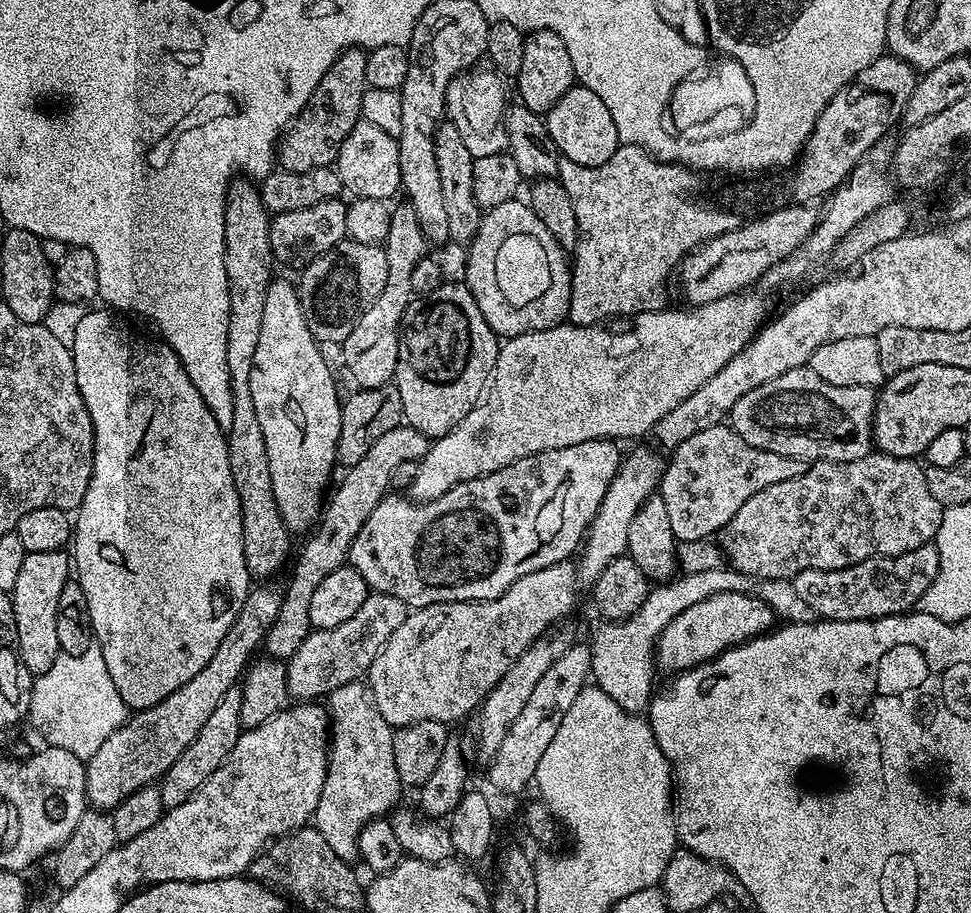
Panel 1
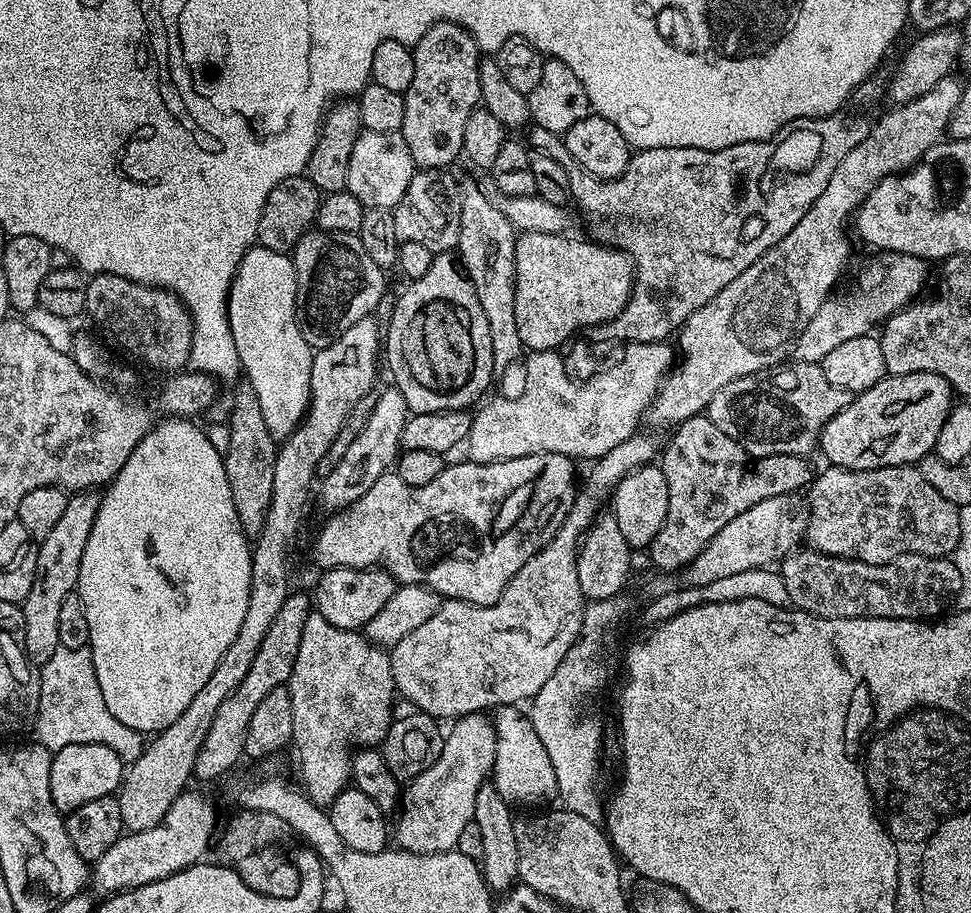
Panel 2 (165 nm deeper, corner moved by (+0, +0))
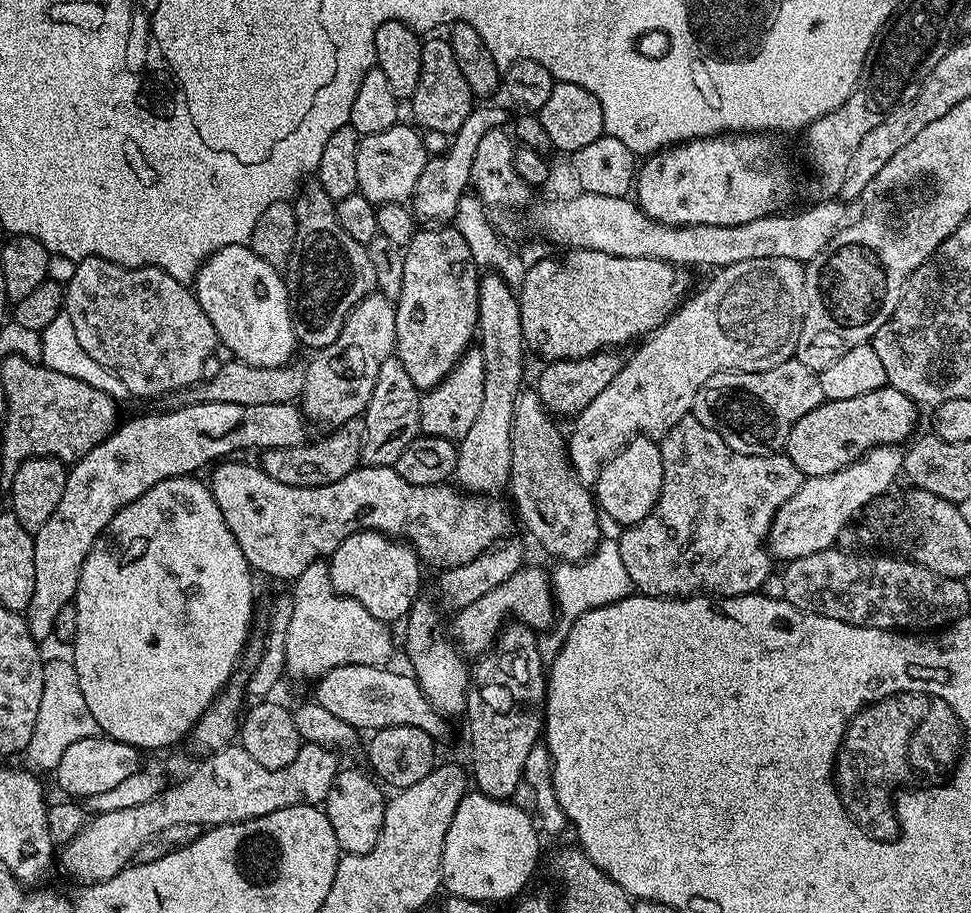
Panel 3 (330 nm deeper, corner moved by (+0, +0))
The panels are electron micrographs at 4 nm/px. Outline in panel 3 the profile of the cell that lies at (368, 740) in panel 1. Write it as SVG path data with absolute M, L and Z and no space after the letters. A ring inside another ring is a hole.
M316 560L310 566L306 566L306 570L302 570L302 574L298 574L296 580L291 581L290 595L292 597L292 613L290 614L290 627L286 630L286 650L284 651L284 666L289 677L293 676L296 680L312 680L319 681L321 676L325 676L332 668L338 666L346 666L347 664L369 664L375 668L387 665L388 659L392 656L392 632L387 623L378 618L374 618L374 614L370 614L370 610L366 610L366 606L362 606L359 602L354 602L354 598L346 598L342 594L338 594L338 590L334 590L334 586L328 577L328 566L324 560Z

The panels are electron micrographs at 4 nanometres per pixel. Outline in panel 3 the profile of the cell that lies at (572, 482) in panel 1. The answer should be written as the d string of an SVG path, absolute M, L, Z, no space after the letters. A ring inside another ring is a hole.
M232 458L225 459L211 469L212 497L214 502L218 502L218 510L222 510L222 518L226 518L226 526L230 526L230 534L234 534L249 568L257 573L265 572L276 580L296 580L298 574L306 570L306 566L310 566L316 560L331 557L342 541L350 538L350 534L354 534L358 529L365 532L381 532L384 536L391 536L393 540L403 540L405 544L410 544L416 549L417 556L425 565L441 564L439 567L447 570L457 568L458 565L470 562L487 552L509 535L507 532L512 528L512 520L514 524L509 505L507 508L498 500L500 498L465 494L451 483L414 486L414 482L406 482L406 478L402 478L402 474L398 474L392 466L357 466L350 474L346 474L346 478L338 478L338 482L330 482L326 486L299 488L282 486L282 482L270 478L263 468L255 463L235 464L234 461Z

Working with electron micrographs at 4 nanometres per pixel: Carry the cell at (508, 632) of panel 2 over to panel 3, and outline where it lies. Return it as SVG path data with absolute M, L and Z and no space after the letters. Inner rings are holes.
M531 566L519 568L514 575L506 578L506 582L502 582L502 586L490 590L490 594L482 594L478 602L459 609L455 616L456 625L453 626L451 635L461 653L468 658L483 656L495 644L496 637L509 618L533 630L549 629L557 618L557 603L553 597L549 573Z

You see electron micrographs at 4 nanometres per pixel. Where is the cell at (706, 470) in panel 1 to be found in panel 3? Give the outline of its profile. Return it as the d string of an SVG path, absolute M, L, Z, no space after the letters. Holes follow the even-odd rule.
M691 414L680 419L678 426L671 428L659 441L659 446L664 471L660 501L656 503L654 510L650 510L650 514L646 514L646 518L642 518L642 522L625 527L619 538L623 565L630 574L633 589L641 596L665 598L683 598L693 594L707 594L719 598L721 596L751 596L759 593L764 587L766 578L774 572L772 568L774 560L766 547L768 531L774 522L774 514L778 514L778 510L786 502L790 502L794 494L798 494L798 490L804 485L805 476L798 470L798 466L794 466L794 462L790 462L787 454L751 456L750 454L738 454L738 450L730 450L730 446L726 446L726 442L717 432L702 426L702 422L698 422L698 418L694 418Z

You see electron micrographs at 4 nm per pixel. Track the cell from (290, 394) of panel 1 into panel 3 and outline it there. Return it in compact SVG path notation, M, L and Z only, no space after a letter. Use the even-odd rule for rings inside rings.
M248 244L226 246L208 257L196 272L194 291L206 318L210 318L214 326L217 341L223 347L225 344L235 359L259 368L281 368L293 359L292 351L298 348L298 341L292 325L292 306L285 277L274 266L262 262Z

